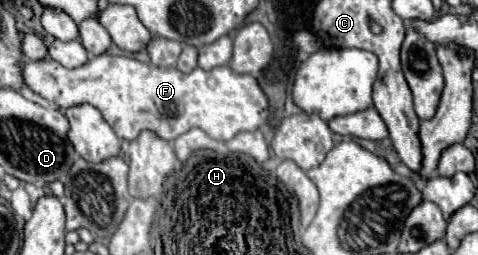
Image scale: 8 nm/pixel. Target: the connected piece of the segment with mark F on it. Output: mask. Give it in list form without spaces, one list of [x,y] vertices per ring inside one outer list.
[[[101,54],[87,64],[79,68],[63,68],[59,62],[51,58],[43,60],[27,60],[21,66],[21,76],[25,84],[39,94],[41,98],[57,104],[59,108],[69,108],[75,104],[89,102],[93,104],[105,118],[105,122],[115,130],[119,138],[133,140],[141,130],[155,130],[161,138],[165,140],[175,140],[179,134],[191,130],[191,128],[201,128],[205,130],[211,138],[215,140],[229,140],[239,132],[249,132],[265,126],[269,108],[267,108],[267,98],[261,92],[257,80],[249,74],[235,74],[229,66],[219,66],[209,72],[195,68],[191,74],[183,74],[177,68],[157,68],[143,64],[135,58],[129,56],[111,56],[111,54]]]

